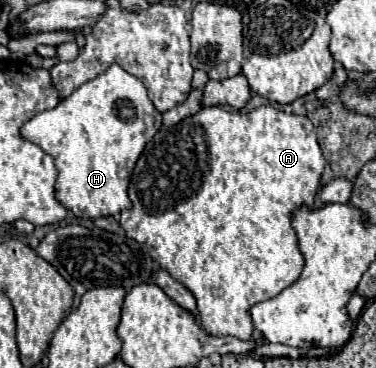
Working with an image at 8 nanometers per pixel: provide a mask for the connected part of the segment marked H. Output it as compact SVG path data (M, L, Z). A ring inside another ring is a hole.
M113 64L97 78L81 84L71 96L63 98L53 110L35 114L29 122L21 126L21 136L55 158L59 170L55 196L67 206L77 218L99 218L119 214L125 208L131 208L127 198L129 176L145 148L145 144L159 132L161 112L155 110L153 102L147 96L147 90L139 78L125 72L119 64Z

